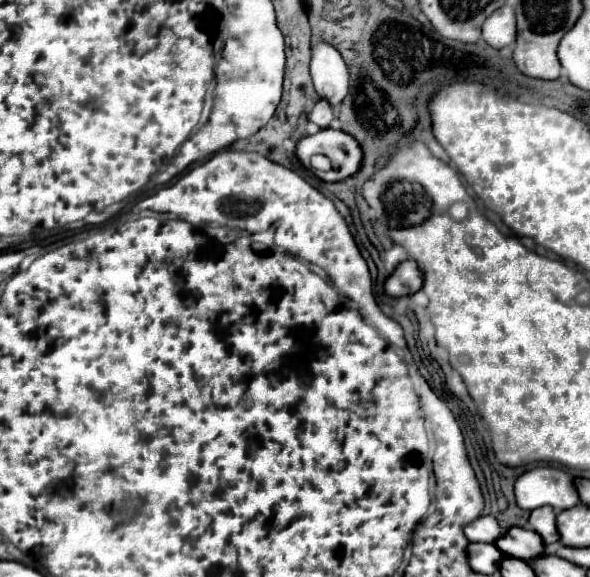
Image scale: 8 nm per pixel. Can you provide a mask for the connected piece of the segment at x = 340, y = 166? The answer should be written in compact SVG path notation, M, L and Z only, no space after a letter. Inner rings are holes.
M331 127L321 129L315 135L303 137L297 143L295 153L307 169L311 169L319 179L329 181L329 183L345 181L345 179L357 175L361 169L361 163L363 163L363 151L361 151L359 143L355 141L355 137L351 137L343 131L331 129ZM317 153L327 155L331 159L331 167L333 167L331 171L325 173L325 171L315 171L311 167L309 159Z

